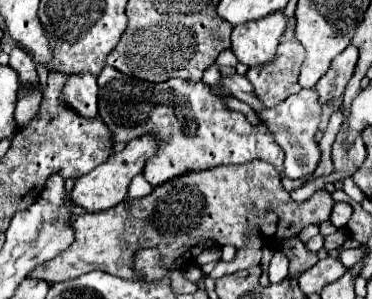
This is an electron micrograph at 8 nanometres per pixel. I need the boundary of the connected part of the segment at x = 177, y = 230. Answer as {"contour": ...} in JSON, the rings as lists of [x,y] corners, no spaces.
{"contour":[[[252,161],[250,165],[224,165],[224,167],[204,169],[204,171],[190,171],[154,187],[154,191],[142,199],[126,199],[120,205],[106,211],[84,213],[78,217],[74,215],[72,217],[74,245],[66,249],[66,253],[60,253],[58,257],[46,261],[46,265],[38,265],[38,269],[34,269],[30,277],[58,283],[100,269],[122,279],[142,281],[142,277],[134,271],[134,257],[136,251],[140,249],[150,249],[150,247],[158,249],[162,265],[166,269],[188,269],[196,263],[196,257],[204,249],[222,247],[222,245],[234,245],[236,249],[242,249],[246,247],[248,237],[252,233],[260,235],[266,247],[278,251],[278,245],[282,245],[290,237],[296,237],[304,227],[320,225],[322,221],[326,221],[330,217],[332,205],[334,199],[326,189],[318,189],[310,199],[302,203],[292,201],[290,193],[286,193],[280,183],[280,175],[274,173],[274,169],[270,169],[270,165],[266,165],[264,161]]]}

